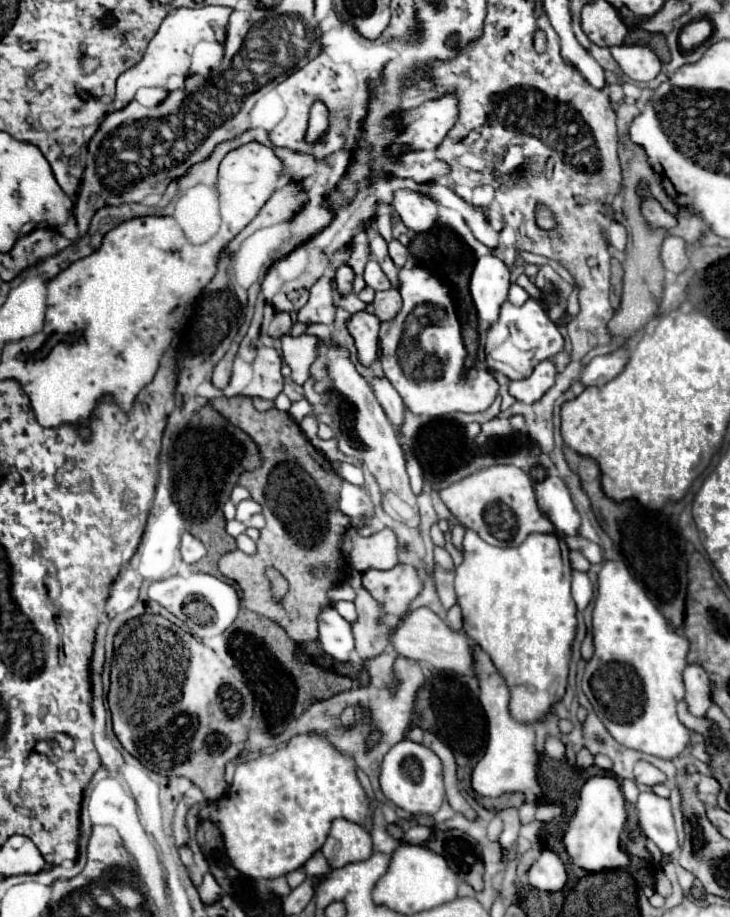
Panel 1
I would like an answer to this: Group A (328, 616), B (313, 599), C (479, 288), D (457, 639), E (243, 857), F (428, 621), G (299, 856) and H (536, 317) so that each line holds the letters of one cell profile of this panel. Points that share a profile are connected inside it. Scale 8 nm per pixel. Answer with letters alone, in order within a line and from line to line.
A
B
C
D F
E G
H

